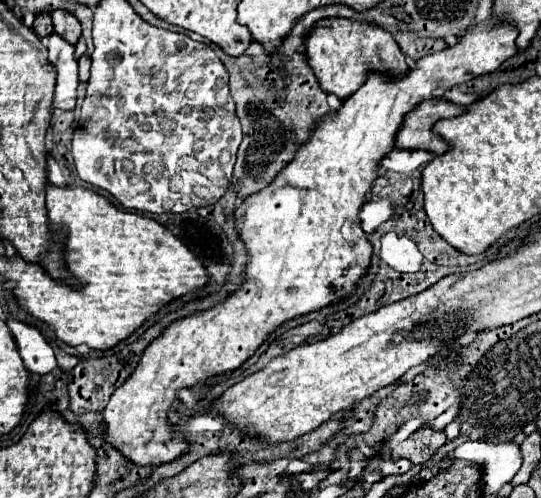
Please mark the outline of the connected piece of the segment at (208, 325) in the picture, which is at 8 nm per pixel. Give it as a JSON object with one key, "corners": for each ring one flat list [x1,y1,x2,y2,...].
{"corners":[[490,18,482,22,474,32,458,38,456,46,446,48,440,54,420,58,416,62,416,70,410,70,404,78,384,78,382,74,370,74,364,86,346,98,336,114,324,116,324,120,314,128,312,138,300,146,296,158,276,176,276,180,260,194,248,198,236,210,236,228,240,230,240,238,244,240,250,254,246,282,242,288,212,310,192,314,180,322,170,324,162,336,144,350,142,360,132,376,120,386,120,390,116,390,116,394,112,394,108,406,102,412,104,440,138,466,160,466,178,460,190,450,182,434,172,434,172,422,168,420,172,404,178,400,178,390,192,388,212,376,240,368,284,322,348,298,372,264,372,244,360,226,358,212,366,204,372,192,372,184,378,178,380,160,394,150,394,140,404,124,406,114,422,100,440,98,452,86,494,72,504,60,512,58,518,52,514,44,516,36,518,30,512,28,512,24,500,24]]}

